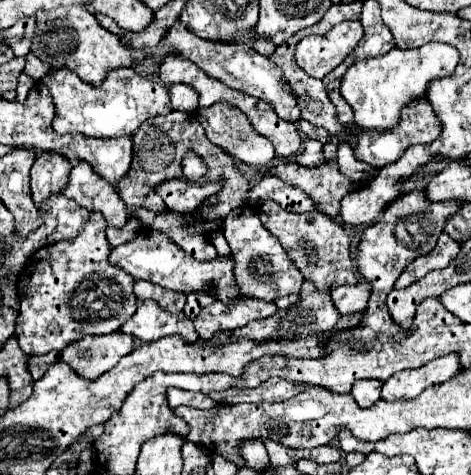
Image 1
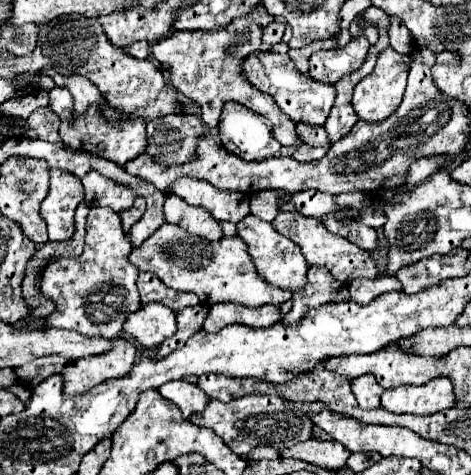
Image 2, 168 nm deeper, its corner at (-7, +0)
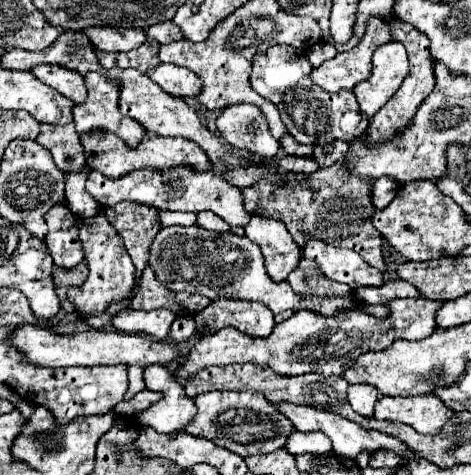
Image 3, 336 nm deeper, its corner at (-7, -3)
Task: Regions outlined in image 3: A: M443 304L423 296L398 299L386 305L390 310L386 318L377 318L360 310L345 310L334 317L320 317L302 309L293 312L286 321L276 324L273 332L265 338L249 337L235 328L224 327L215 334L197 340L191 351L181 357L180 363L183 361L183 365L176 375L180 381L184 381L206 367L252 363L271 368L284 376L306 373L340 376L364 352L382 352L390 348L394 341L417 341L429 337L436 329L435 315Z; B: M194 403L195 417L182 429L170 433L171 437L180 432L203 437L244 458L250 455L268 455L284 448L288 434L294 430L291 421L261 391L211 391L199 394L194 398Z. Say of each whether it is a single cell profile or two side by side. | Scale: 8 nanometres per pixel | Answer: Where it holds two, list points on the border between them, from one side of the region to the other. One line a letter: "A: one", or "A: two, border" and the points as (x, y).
A: one
B: one

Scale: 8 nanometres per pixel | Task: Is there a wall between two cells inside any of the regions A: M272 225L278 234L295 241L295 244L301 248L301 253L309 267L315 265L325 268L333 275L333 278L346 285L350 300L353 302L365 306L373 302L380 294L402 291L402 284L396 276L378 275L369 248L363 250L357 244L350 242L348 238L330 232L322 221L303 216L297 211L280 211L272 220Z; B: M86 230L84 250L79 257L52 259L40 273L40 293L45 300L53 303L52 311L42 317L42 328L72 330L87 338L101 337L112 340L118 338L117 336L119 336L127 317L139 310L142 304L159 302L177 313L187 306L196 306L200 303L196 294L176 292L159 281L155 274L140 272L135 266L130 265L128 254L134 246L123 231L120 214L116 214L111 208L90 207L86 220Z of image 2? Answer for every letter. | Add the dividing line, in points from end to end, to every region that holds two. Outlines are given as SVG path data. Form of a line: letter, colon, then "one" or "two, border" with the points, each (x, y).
A: two, border (377, 275), (372, 278), (358, 277), (346, 285)
B: two, border (140, 272), (136, 278), (136, 287), (141, 304)

